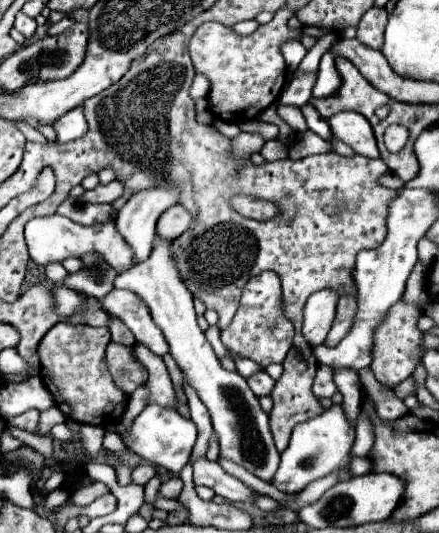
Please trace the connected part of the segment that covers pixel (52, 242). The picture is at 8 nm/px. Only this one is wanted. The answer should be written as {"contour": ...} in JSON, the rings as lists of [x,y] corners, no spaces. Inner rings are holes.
{"contour":[[[58,214],[34,218],[32,222],[26,224],[26,244],[30,250],[30,258],[36,264],[48,264],[54,260],[64,260],[66,256],[84,256],[84,254],[96,252],[96,254],[104,256],[104,260],[108,264],[112,264],[112,268],[116,268],[118,272],[124,272],[134,266],[132,264],[132,250],[128,248],[128,244],[120,236],[120,232],[116,232],[114,224],[82,226],[82,224],[76,224],[76,222],[72,222],[64,216],[58,216]]]}

